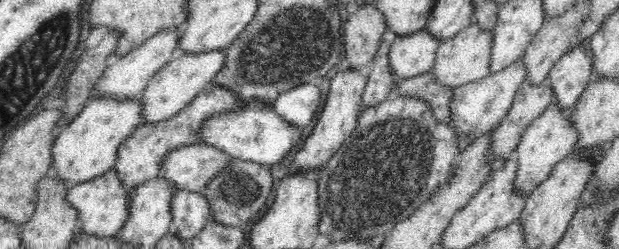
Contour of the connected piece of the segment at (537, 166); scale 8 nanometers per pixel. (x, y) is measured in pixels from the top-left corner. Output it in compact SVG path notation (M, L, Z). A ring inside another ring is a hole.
M557 104L549 105L541 116L535 118L525 130L519 144L516 146L515 159L519 165L516 171L516 177L512 184L513 192L530 195L533 189L545 180L551 170L555 168L555 164L561 162L563 158L570 156L576 146L578 133L572 128L571 109L563 110Z

